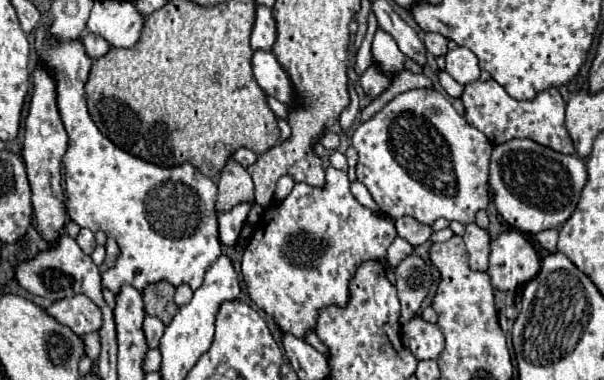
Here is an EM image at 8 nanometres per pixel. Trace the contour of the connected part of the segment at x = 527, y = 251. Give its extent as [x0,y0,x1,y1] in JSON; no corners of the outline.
[488,230,536,292]

